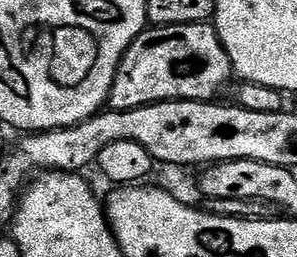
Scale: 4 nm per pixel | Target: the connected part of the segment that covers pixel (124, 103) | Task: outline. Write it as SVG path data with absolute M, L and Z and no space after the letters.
M213 22L173 23L167 27L154 25L141 31L124 53L110 90L108 107L111 111L127 111L137 107L147 107L149 103L169 103L172 99L205 103L221 96L218 94L229 85L233 75L234 67L230 64L228 53L220 41Z

